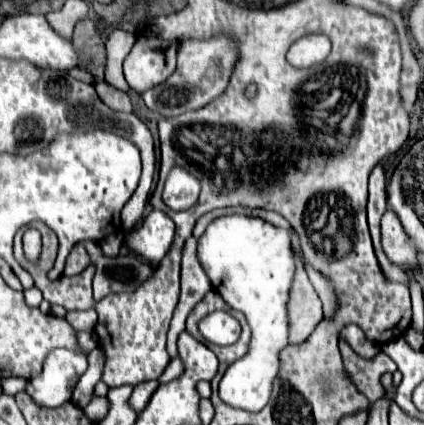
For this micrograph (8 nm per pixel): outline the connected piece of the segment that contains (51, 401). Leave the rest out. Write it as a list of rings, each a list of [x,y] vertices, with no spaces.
[[[55,349],[43,363],[43,371],[39,377],[29,379],[25,385],[25,393],[39,407],[59,407],[71,399],[69,381],[73,377],[83,375],[87,369],[87,355],[75,353],[67,349]]]

